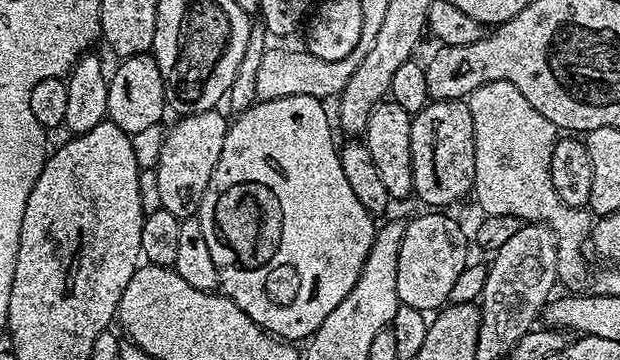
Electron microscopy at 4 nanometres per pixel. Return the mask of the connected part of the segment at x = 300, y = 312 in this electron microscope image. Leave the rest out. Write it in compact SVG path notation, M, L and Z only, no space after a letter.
M284 96L281 99L258 101L239 114L227 126L224 149L220 149L220 161L216 161L212 181L208 181L208 189L204 189L196 216L204 229L204 241L208 241L208 249L212 252L212 265L216 265L221 294L240 305L240 309L244 309L244 313L248 313L248 317L252 317L256 325L287 341L309 340L316 329L324 325L324 317L328 317L328 313L332 313L332 309L336 309L336 305L340 305L340 301L344 301L344 297L352 293L352 285L356 285L356 277L360 277L362 266L368 257L368 249L372 249L376 230L375 216L368 214L364 205L360 205L359 199L352 194L348 185L348 177L344 177L344 165L340 165L338 156L340 147L337 142L334 144L335 128L332 126L331 116L330 119L326 116L322 106L323 100L316 96Z

